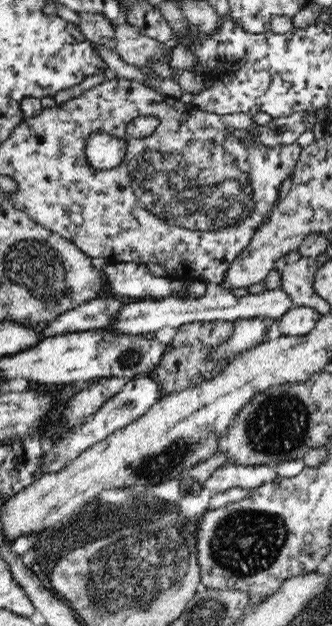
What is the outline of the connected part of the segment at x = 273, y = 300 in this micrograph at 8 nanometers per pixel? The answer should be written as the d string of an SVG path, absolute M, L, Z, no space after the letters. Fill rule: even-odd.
M211 284L211 290L207 290L201 297L169 297L164 299L144 299L136 300L131 303L122 304L115 318L109 320L105 328L99 328L103 333L113 333L113 335L148 335L154 334L161 328L177 328L181 324L195 321L236 321L237 319L261 319L278 322L280 318L294 307L292 298L281 289L267 289L262 293L237 297L230 290L219 287L218 284Z

